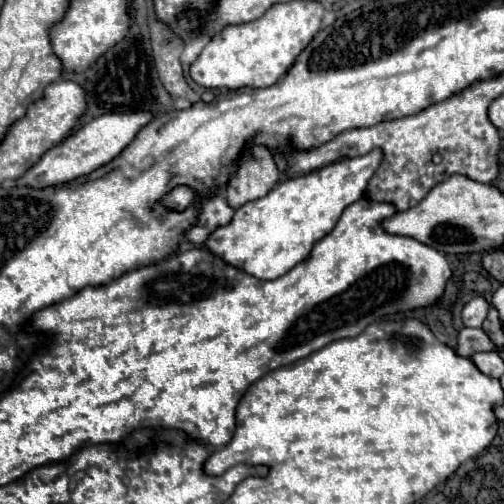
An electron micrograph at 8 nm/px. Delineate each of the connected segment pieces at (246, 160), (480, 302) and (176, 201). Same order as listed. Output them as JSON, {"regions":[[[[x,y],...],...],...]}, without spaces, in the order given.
{"regions":[[[[265,147],[247,149],[237,173],[229,179],[225,189],[229,207],[239,209],[247,201],[265,197],[275,187],[279,177],[281,177],[279,169],[269,149]]],[[[475,295],[465,307],[463,307],[463,325],[465,327],[481,327],[483,321],[487,319],[487,311],[489,311],[489,303],[485,301],[483,295]]],[[[181,185],[181,187],[175,187],[169,195],[165,195],[157,205],[169,205],[169,207],[181,205],[181,211],[183,211],[183,209],[189,207],[195,199],[197,199],[195,191],[189,189],[189,187],[185,187],[185,185]]]]}

